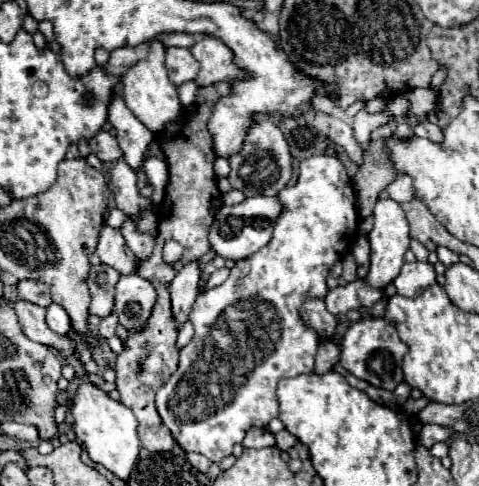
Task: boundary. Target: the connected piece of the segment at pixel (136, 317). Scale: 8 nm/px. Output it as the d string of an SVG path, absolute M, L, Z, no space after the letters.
M122 274L116 284L114 308L118 312L120 324L128 328L128 332L140 330L144 320L148 320L152 306L156 302L154 286L140 278L138 274Z

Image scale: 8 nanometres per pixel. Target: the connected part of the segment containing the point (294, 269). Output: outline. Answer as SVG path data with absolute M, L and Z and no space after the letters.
M312 156L302 160L298 168L300 168L298 182L294 186L284 188L284 192L278 194L278 198L284 204L284 214L280 214L280 218L276 220L272 240L256 254L238 260L222 286L198 294L188 316L188 320L194 324L196 336L186 348L180 350L178 370L156 392L156 410L164 426L172 432L176 444L184 452L198 452L212 462L220 462L222 458L230 456L232 446L244 440L246 430L250 430L252 426L266 428L272 418L280 416L276 390L282 378L314 372L314 356L320 338L316 336L316 332L304 326L304 322L298 316L298 306L304 300L304 294L314 298L326 296L328 292L326 278L330 274L332 264L340 260L346 250L350 250L356 238L354 230L360 220L356 210L356 192L352 186L352 178L344 170L344 164L336 156Z

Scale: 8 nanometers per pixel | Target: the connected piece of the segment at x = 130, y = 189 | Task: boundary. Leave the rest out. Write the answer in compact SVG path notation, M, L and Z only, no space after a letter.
M122 158L114 164L110 172L110 186L114 192L116 206L132 220L136 220L140 208L152 208L152 202L142 202L136 188L136 172L132 172L132 168L128 168Z

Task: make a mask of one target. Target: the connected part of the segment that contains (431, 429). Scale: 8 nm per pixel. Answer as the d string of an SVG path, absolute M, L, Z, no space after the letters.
M424 426L420 430L420 436L418 436L418 442L426 448L430 448L432 444L436 442L446 442L448 440L448 434L456 436L456 432L452 428L446 428L446 426Z

